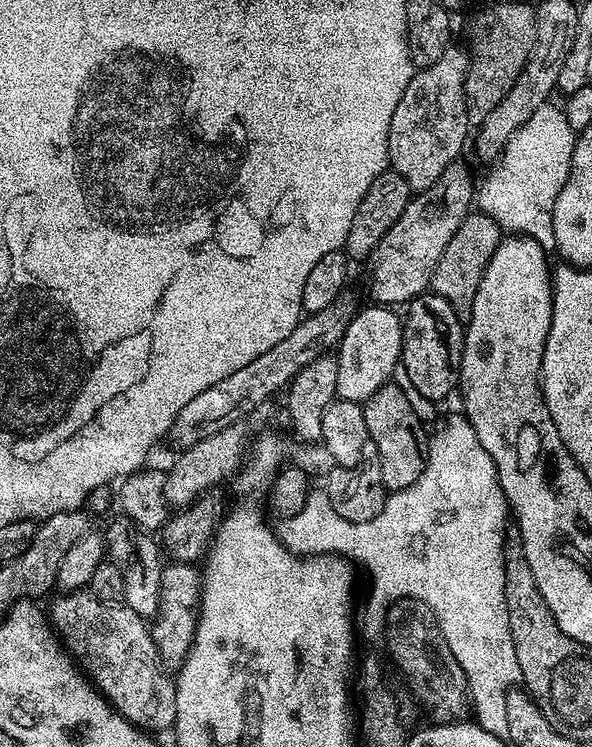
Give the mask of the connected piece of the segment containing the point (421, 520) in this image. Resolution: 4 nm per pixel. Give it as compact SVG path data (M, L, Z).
M456 410L449 416L442 417L440 425L433 432L431 429L426 440L424 469L418 482L414 482L414 486L406 486L406 490L388 492L382 510L370 522L350 522L342 518L334 510L334 506L330 506L328 494L323 487L316 486L309 491L298 514L288 520L279 521L278 537L289 552L301 558L335 554L357 565L360 563L368 571L368 576L372 579L372 589L364 600L364 609L361 612L359 609L358 612L359 627L360 624L364 627L364 636L368 640L381 639L384 615L388 612L389 604L407 598L421 600L423 604L430 606L442 630L446 646L454 656L454 662L458 662L458 666L462 668L468 687L471 715L477 724L488 720L490 731L492 726L504 728L505 723L496 712L492 676L496 674L496 640L504 640L504 623L508 621L504 519L507 521L509 516L507 503L498 498L496 467L486 450L480 448L474 426L470 426L468 417L463 411Z

